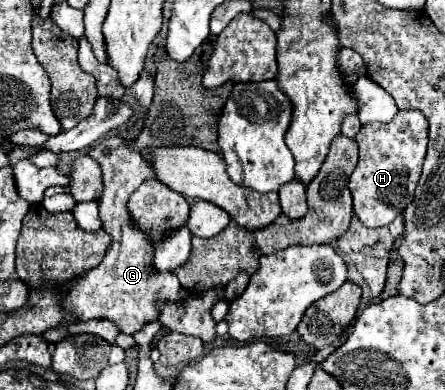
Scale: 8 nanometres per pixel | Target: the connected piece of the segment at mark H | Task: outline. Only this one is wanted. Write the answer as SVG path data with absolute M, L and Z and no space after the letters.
M400 110L396 118L388 124L364 124L356 136L356 144L360 148L358 164L350 176L350 192L354 198L354 214L366 228L382 228L388 226L404 208L412 202L416 184L420 180L420 168L424 164L426 146L428 146L428 122L420 110Z

